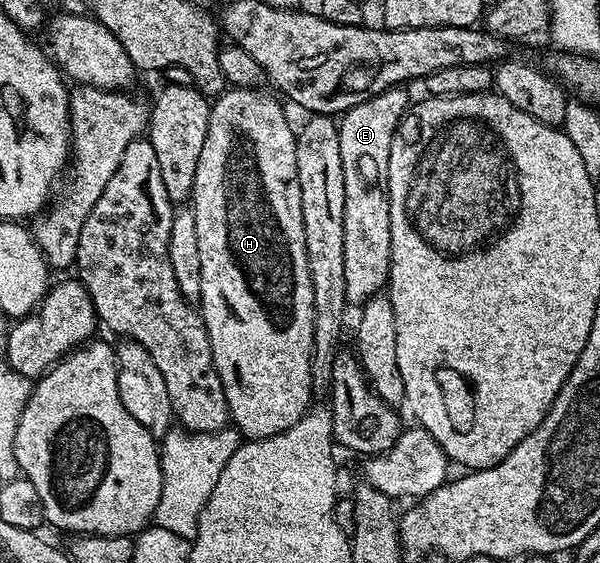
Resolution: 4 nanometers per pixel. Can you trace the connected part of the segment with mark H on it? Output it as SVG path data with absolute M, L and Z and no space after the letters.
M230 87L213 98L210 107L208 135L200 163L196 167L192 208L196 219L196 243L200 246L200 312L206 324L212 347L212 361L220 375L226 402L230 408L230 421L243 438L259 441L283 433L296 424L312 405L310 358L314 356L314 308L312 307L312 279L308 275L308 251L304 239L304 215L300 203L300 179L296 167L296 129L290 126L279 98L273 92L261 93L258 87Z

